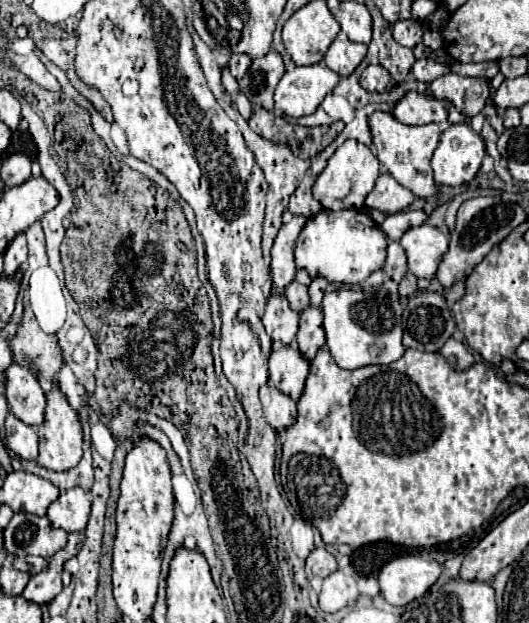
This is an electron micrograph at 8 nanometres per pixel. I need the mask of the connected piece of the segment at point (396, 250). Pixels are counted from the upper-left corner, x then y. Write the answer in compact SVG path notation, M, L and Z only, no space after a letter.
M389 241L389 249L387 249L387 265L385 271L391 275L393 281L401 281L407 275L407 257L403 247L397 241Z

